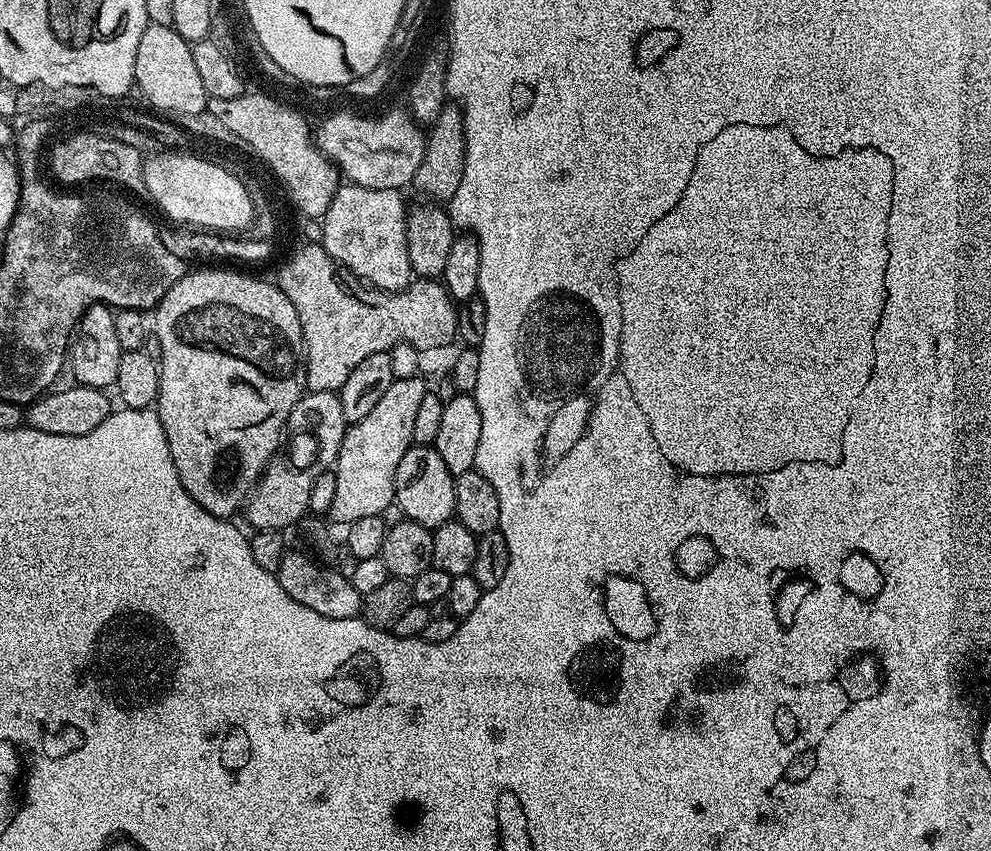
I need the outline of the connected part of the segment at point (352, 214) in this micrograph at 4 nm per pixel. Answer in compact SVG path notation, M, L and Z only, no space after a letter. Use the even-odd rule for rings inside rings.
M344 182L334 194L334 202L330 202L322 218L324 224L322 247L328 251L328 256L334 258L344 268L349 268L364 283L371 284L373 288L381 288L383 292L401 292L414 279L406 238L408 208L400 195L401 193L394 189L367 189L366 186Z

